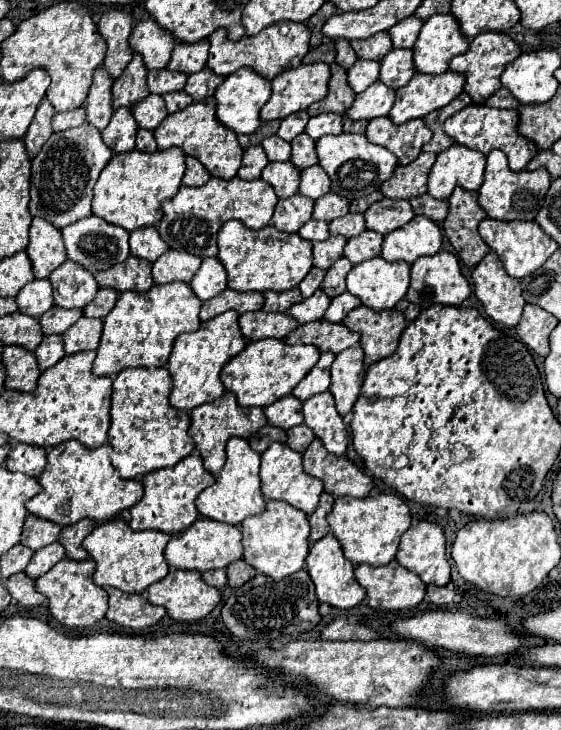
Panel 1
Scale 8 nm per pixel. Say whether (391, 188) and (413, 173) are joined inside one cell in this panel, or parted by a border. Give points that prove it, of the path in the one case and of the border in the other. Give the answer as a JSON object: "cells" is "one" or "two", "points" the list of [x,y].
{"cells":"one","points":[[403,182]]}

